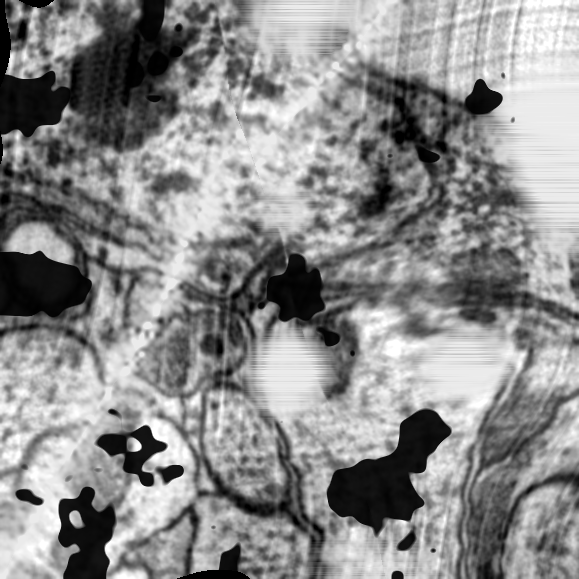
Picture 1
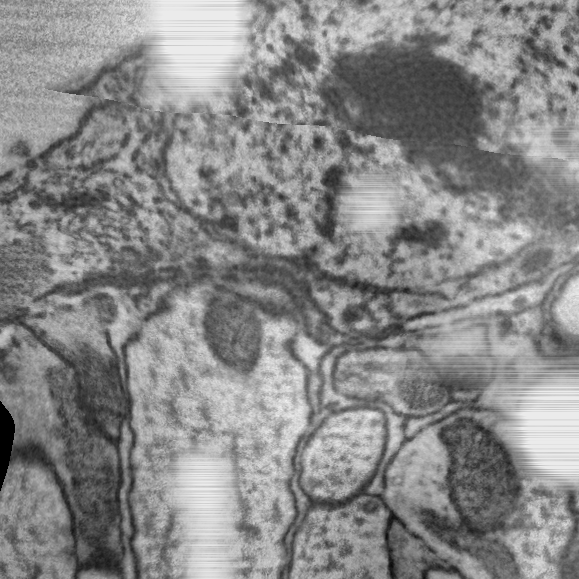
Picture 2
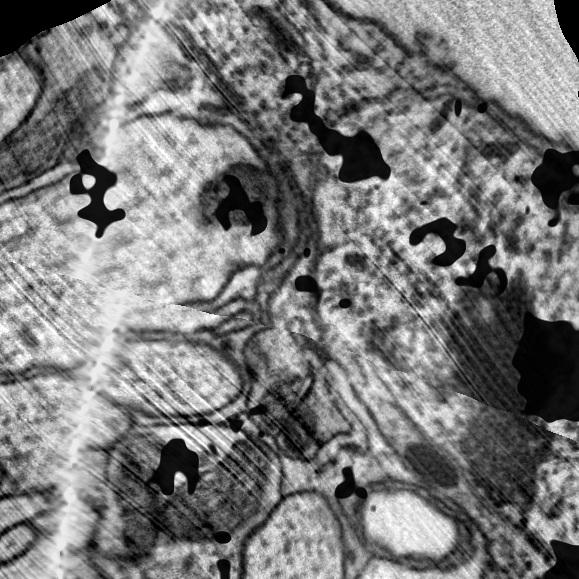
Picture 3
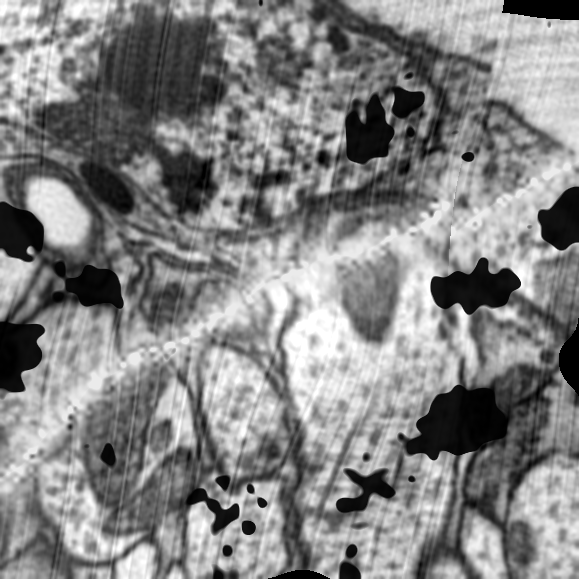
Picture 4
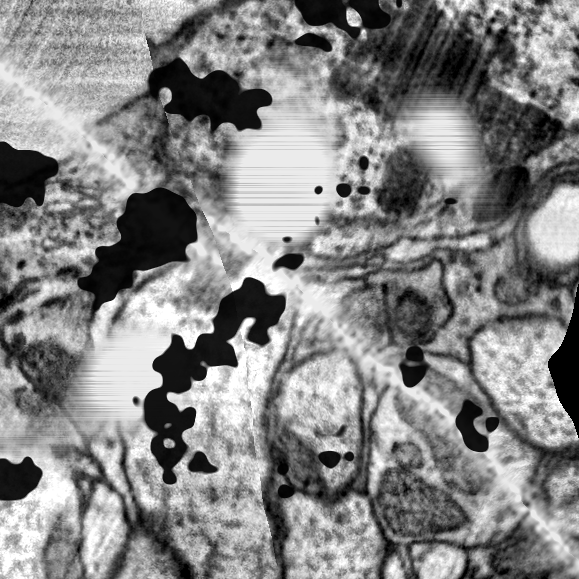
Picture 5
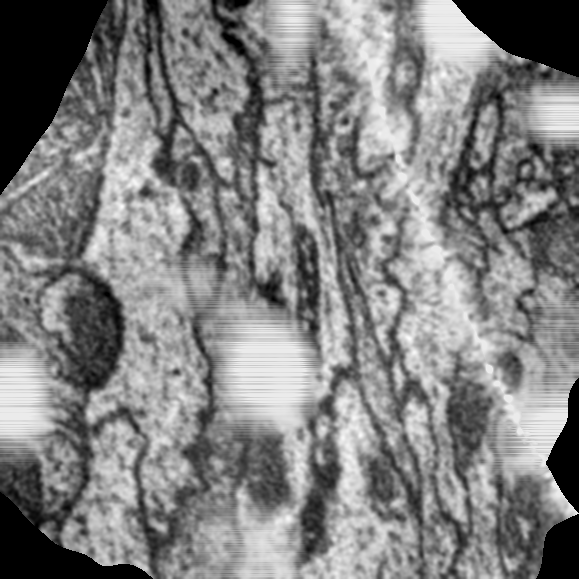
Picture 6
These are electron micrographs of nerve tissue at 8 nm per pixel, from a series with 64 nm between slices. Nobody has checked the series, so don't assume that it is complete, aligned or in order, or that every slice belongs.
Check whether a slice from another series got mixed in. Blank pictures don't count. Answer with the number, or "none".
6

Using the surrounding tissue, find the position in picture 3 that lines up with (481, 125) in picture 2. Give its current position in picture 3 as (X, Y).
(546, 441)

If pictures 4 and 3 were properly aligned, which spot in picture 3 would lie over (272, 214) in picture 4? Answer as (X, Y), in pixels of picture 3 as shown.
(330, 279)

